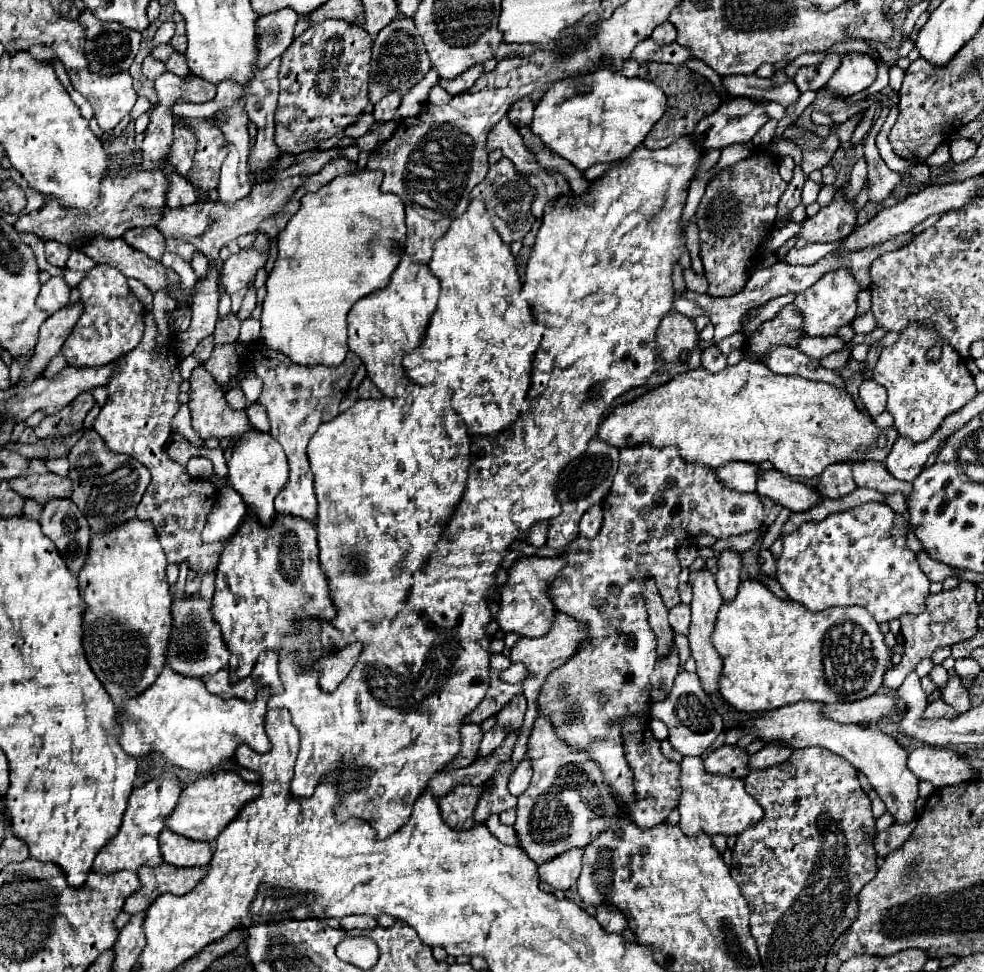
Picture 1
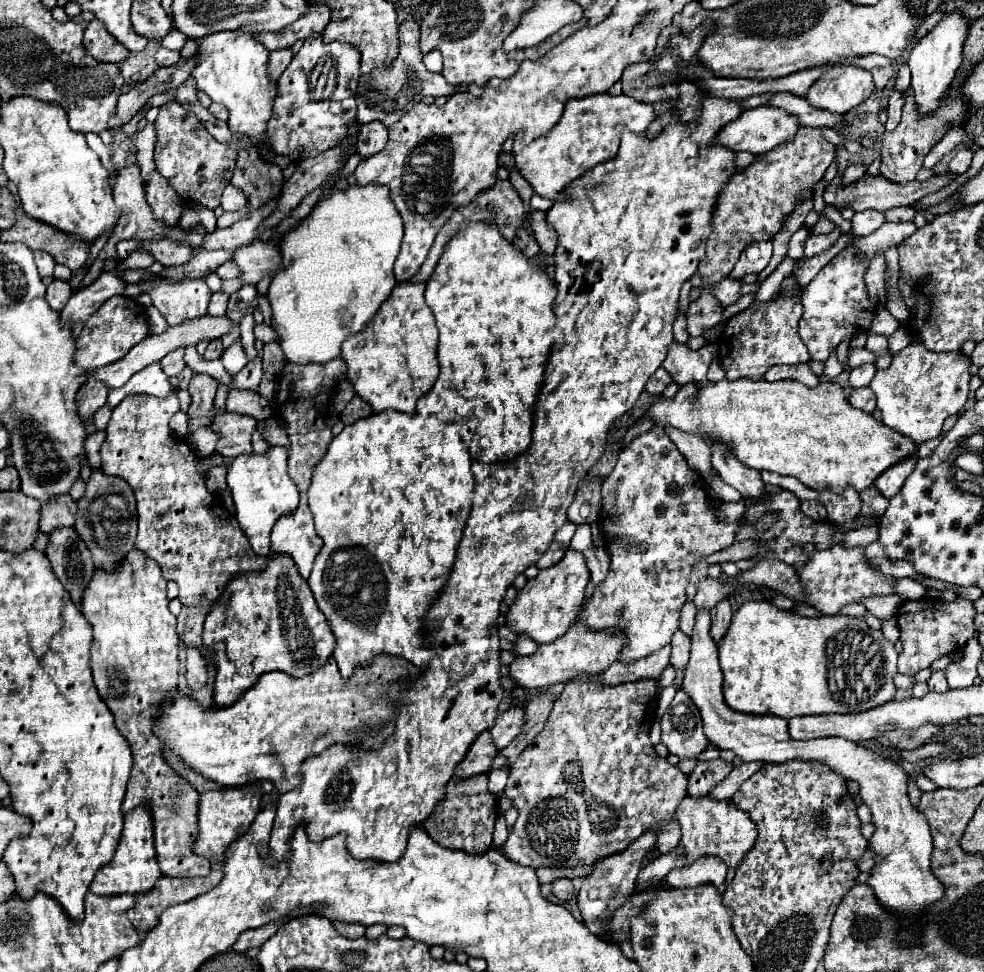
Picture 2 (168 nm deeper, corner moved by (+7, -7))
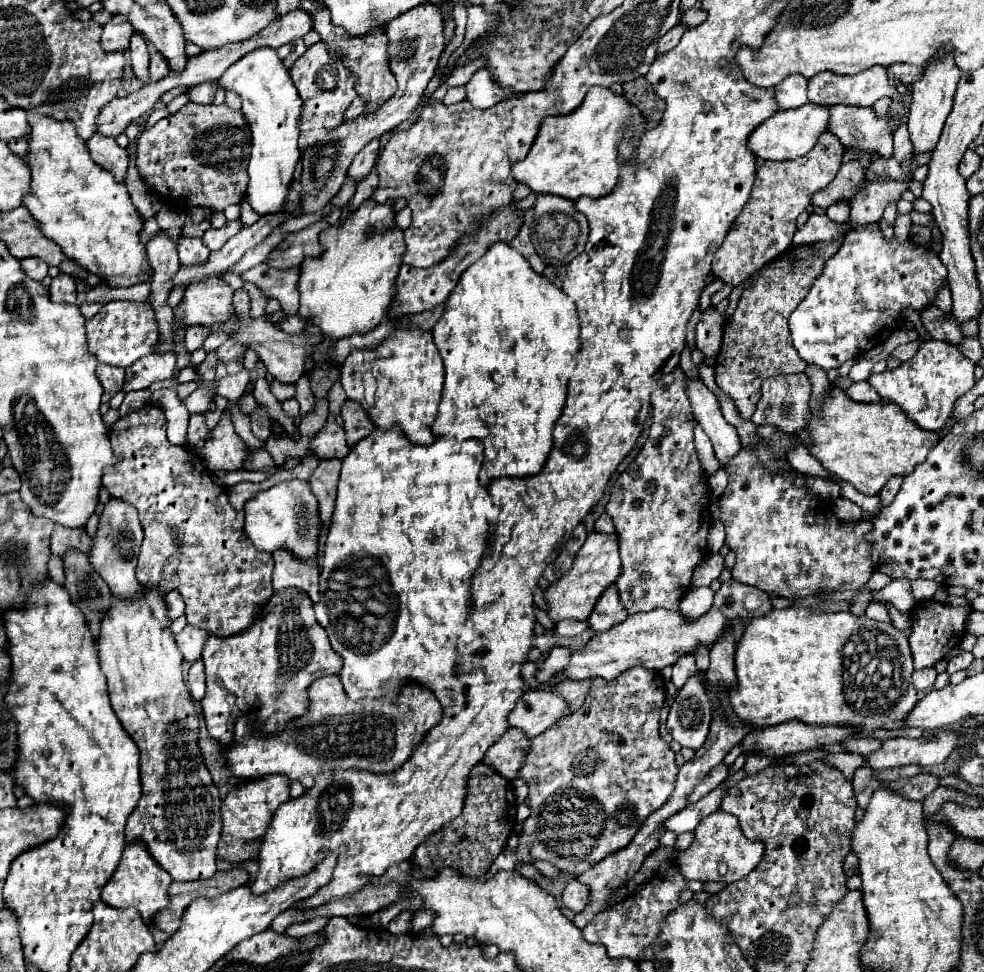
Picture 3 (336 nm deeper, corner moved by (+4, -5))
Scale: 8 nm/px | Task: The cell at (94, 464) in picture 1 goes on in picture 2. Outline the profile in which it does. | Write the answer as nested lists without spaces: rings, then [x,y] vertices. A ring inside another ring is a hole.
[[[92,471],[84,497],[78,501],[74,529],[82,535],[82,541],[94,557],[94,565],[104,571],[116,569],[126,553],[134,549],[136,539],[136,499],[130,485],[120,477],[108,477],[102,471]]]

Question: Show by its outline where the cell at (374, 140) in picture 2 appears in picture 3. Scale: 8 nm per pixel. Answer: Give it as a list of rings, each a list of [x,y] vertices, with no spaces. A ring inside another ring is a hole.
[[[373,139],[369,141],[353,159],[351,167],[349,167],[349,177],[353,177],[355,181],[361,181],[363,177],[369,175],[369,171],[375,165],[375,159],[379,155],[379,147],[381,147],[381,139]]]

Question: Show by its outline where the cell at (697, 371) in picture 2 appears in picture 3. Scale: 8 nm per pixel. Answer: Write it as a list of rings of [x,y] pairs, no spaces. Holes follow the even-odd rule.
[[[687,379],[687,397],[693,407],[693,415],[703,431],[709,435],[715,457],[721,465],[727,465],[741,451],[741,441],[737,429],[729,425],[719,409],[717,397],[703,383],[703,379]]]

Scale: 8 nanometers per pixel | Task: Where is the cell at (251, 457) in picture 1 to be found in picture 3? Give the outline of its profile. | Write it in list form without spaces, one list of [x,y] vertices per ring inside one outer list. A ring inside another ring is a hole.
[[[283,481],[275,487],[255,493],[245,503],[245,533],[259,551],[273,553],[277,547],[289,547],[303,559],[313,559],[319,545],[317,499],[307,481]]]

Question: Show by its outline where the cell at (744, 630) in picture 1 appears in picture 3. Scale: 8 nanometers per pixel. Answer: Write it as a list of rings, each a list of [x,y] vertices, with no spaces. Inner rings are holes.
[[[781,609],[781,611],[771,611],[769,615],[751,619],[751,623],[745,625],[743,637],[737,643],[735,649],[735,673],[737,681],[729,689],[729,699],[735,715],[743,721],[747,721],[751,727],[771,727],[779,725],[791,719],[803,721],[803,723],[813,723],[813,725],[863,725],[865,729],[899,729],[899,721],[905,719],[905,715],[913,709],[917,703],[917,691],[911,685],[911,673],[913,673],[913,659],[909,651],[909,643],[903,631],[895,629],[891,623],[879,623],[873,619],[867,619],[865,615],[855,617],[853,613],[823,613],[817,615],[809,609]]]

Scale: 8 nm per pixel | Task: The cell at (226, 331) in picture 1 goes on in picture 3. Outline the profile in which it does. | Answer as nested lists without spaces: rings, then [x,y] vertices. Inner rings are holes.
[[[211,351],[211,353],[207,353],[205,361],[199,365],[197,373],[199,373],[199,377],[203,377],[207,381],[213,381],[215,379],[215,367],[217,367],[217,353]]]

